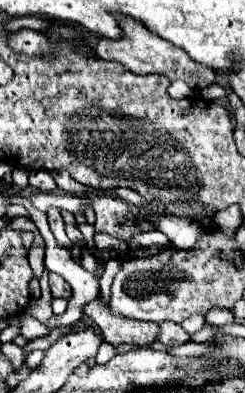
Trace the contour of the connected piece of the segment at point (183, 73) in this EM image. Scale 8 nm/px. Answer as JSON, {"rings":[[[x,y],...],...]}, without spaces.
{"rings":[[[118,18],[120,20],[120,26],[124,30],[124,38],[122,40],[108,40],[108,38],[100,38],[98,46],[96,46],[96,54],[102,58],[102,60],[110,60],[110,62],[118,62],[118,64],[124,64],[130,72],[136,72],[136,74],[164,74],[168,76],[170,80],[184,80],[192,90],[202,90],[214,82],[208,82],[212,80],[210,74],[204,74],[200,76],[200,70],[202,66],[198,62],[194,62],[182,48],[176,48],[172,44],[168,44],[168,40],[162,40],[160,36],[156,36],[154,32],[148,32],[142,24],[138,24],[138,20],[132,20],[132,18]]]}

